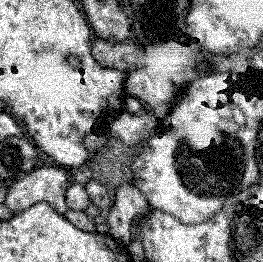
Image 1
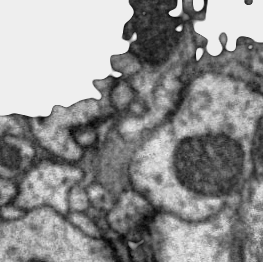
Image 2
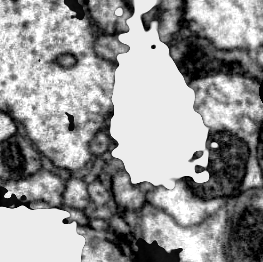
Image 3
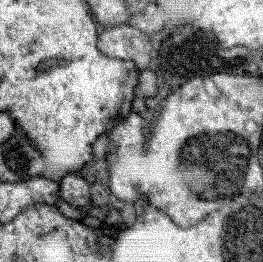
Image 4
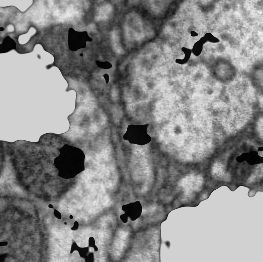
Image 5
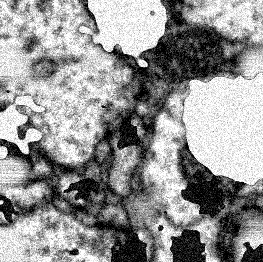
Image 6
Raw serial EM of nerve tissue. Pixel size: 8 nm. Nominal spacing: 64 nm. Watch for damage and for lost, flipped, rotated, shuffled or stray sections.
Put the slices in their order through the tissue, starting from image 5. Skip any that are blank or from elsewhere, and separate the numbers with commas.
5, 6, 4, 3, 1, 2

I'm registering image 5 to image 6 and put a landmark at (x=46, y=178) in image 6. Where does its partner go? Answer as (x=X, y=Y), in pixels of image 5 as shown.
(x=216, y=178)

